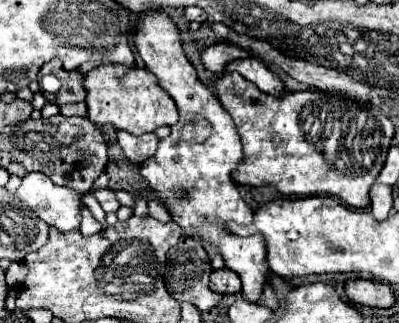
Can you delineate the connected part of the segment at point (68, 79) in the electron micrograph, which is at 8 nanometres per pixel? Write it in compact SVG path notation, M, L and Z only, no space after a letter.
M48 62L46 66L42 66L40 76L46 76L46 74L54 74L62 82L62 88L56 94L42 92L50 104L64 106L64 104L72 104L72 102L84 102L86 94L84 94L84 86L82 86L82 74L78 74L74 70L72 72L62 70L62 66L58 66L58 62Z

